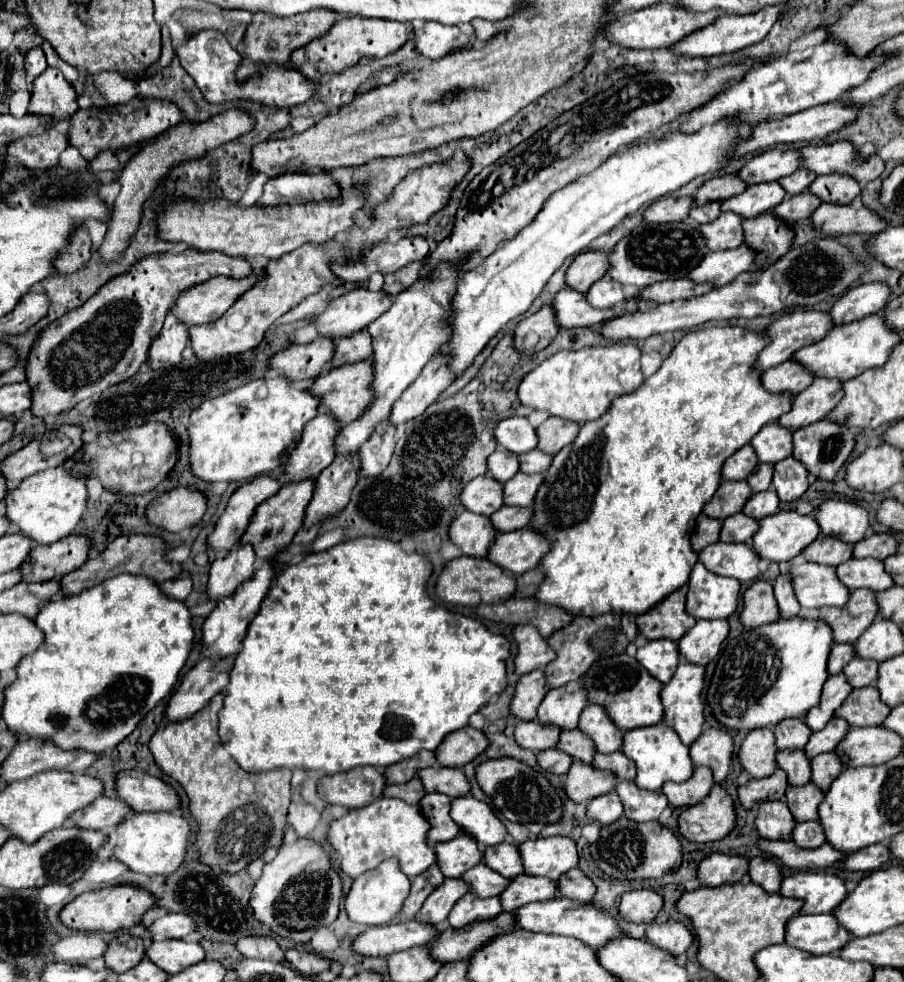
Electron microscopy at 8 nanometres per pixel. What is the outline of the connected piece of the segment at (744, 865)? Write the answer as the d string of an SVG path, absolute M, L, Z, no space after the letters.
M712 853L698 865L698 877L704 885L718 887L724 883L740 881L748 875L748 857Z

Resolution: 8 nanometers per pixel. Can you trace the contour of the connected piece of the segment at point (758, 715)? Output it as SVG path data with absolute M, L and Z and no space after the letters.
M778 619L776 623L748 629L742 637L730 639L718 659L710 689L706 693L714 717L728 729L774 727L788 717L804 717L808 709L818 705L824 681L828 679L828 655L832 647L832 629L820 619Z

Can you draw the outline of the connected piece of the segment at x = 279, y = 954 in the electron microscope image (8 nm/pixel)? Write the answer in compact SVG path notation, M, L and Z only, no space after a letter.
M248 935L238 941L238 951L250 959L268 959L268 961L284 961L284 951L276 943L274 937L266 935Z

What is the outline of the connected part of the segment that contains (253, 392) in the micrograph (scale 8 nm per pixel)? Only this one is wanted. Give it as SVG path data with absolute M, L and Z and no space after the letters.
M288 377L250 381L234 391L204 401L190 415L190 467L196 477L216 481L248 481L282 465L284 455L296 447L304 425L318 413L316 397L298 389Z

